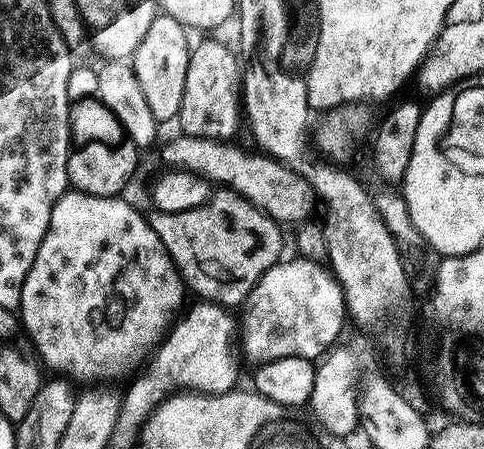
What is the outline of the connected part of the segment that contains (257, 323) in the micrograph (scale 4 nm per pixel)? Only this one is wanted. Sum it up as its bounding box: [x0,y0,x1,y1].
[239,258,347,364]

